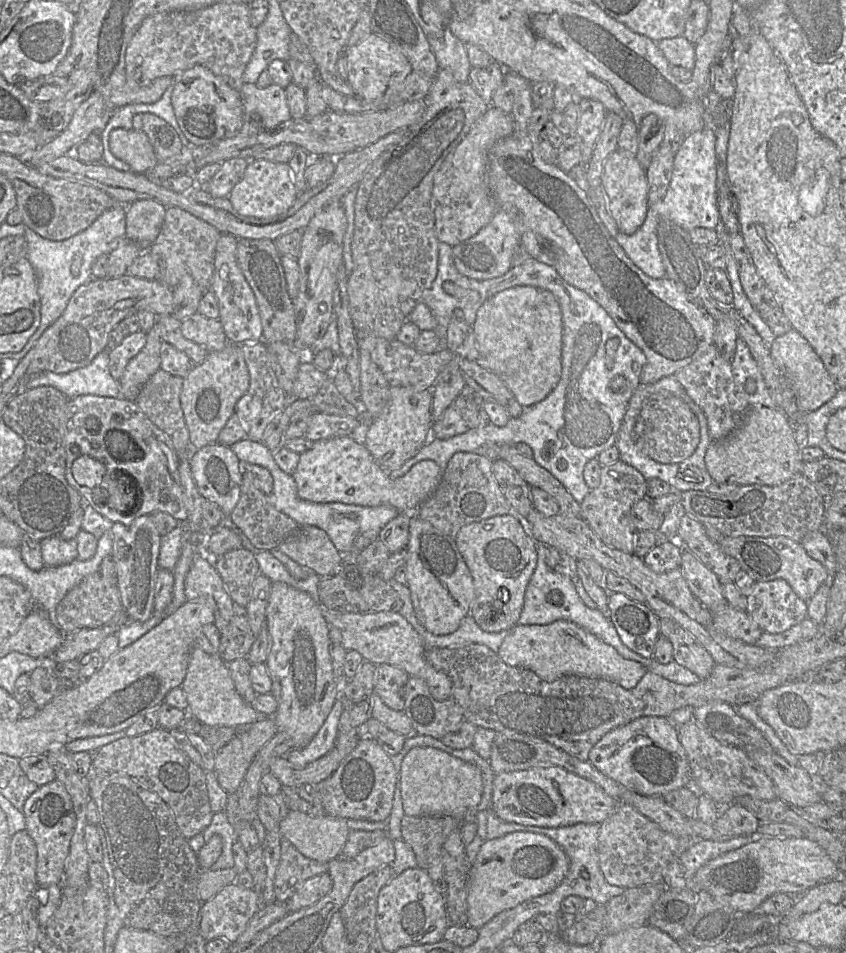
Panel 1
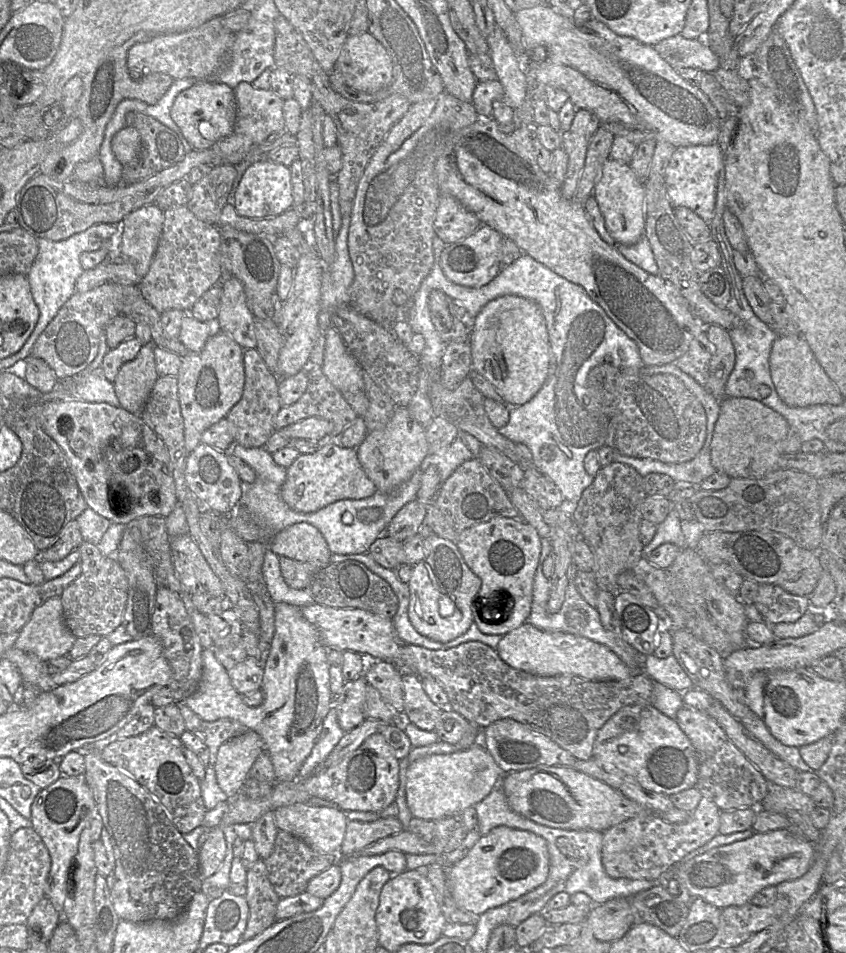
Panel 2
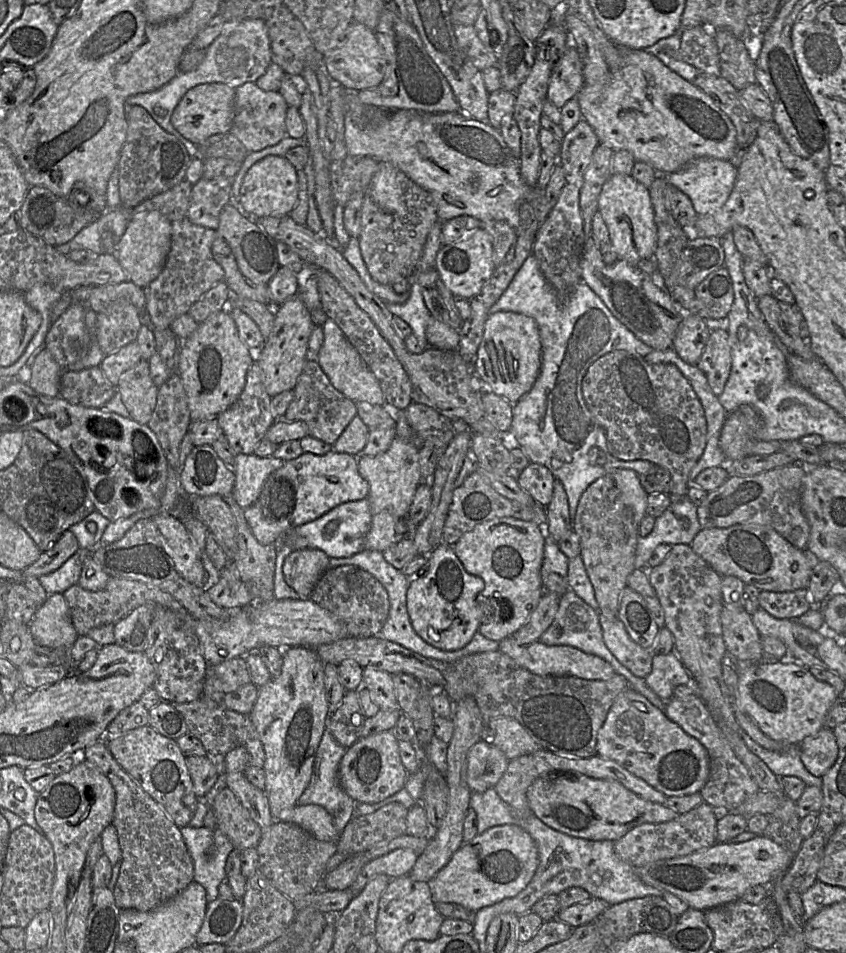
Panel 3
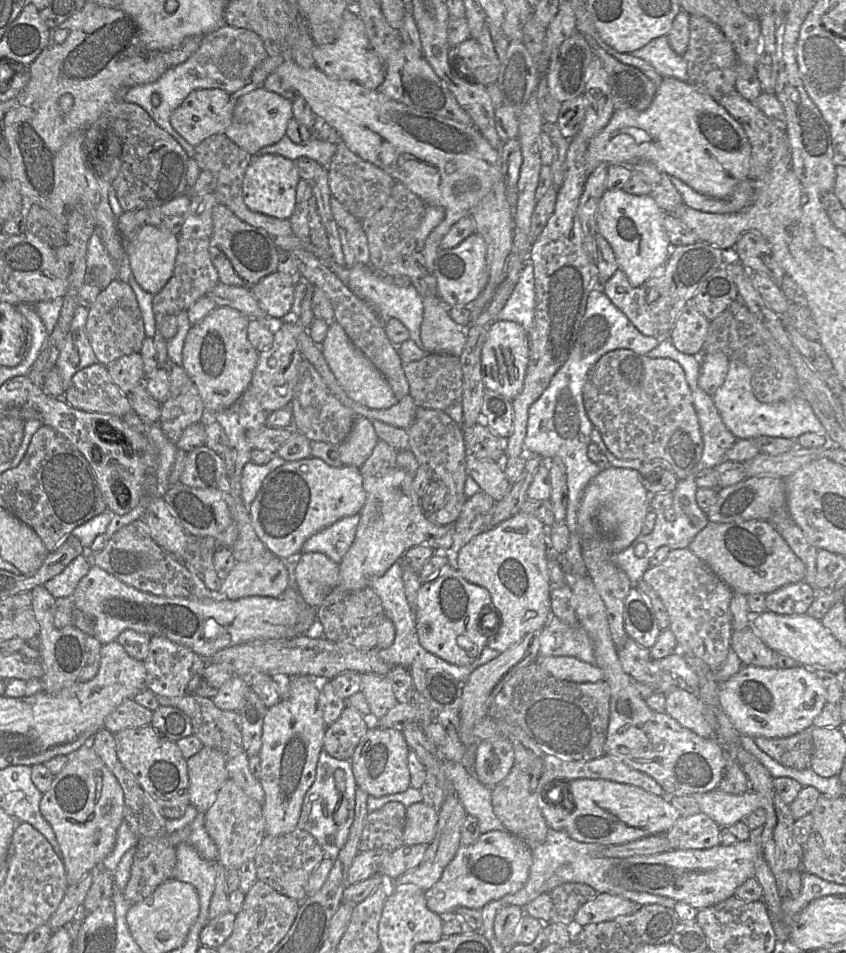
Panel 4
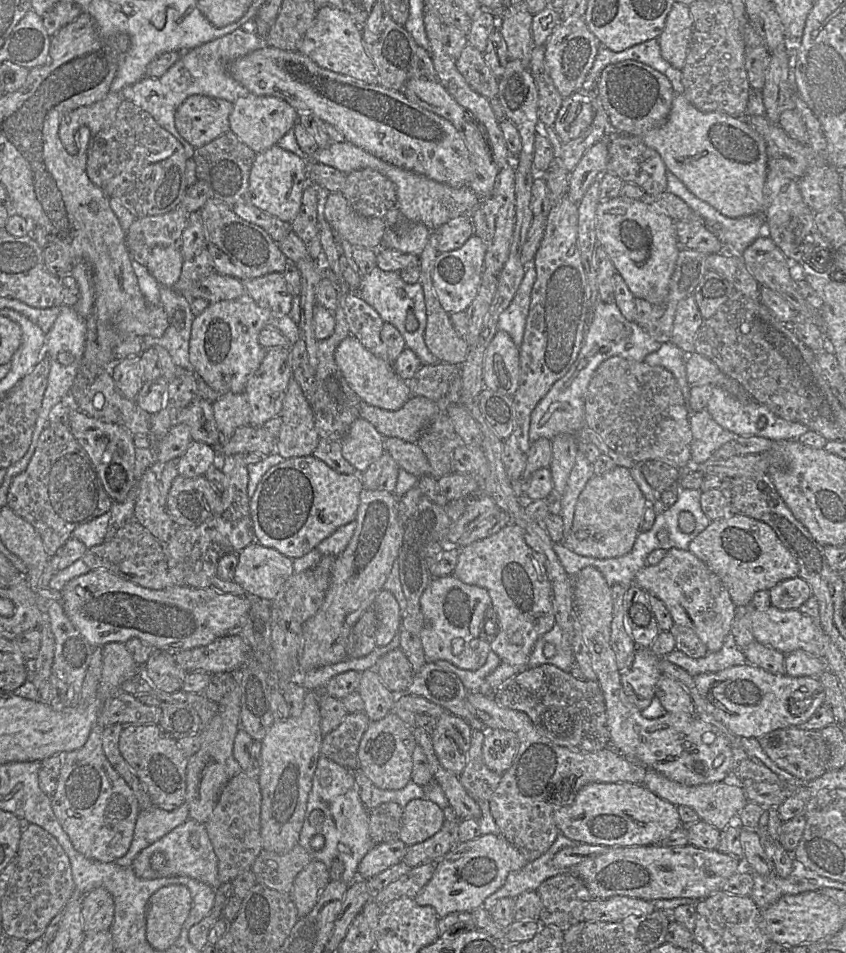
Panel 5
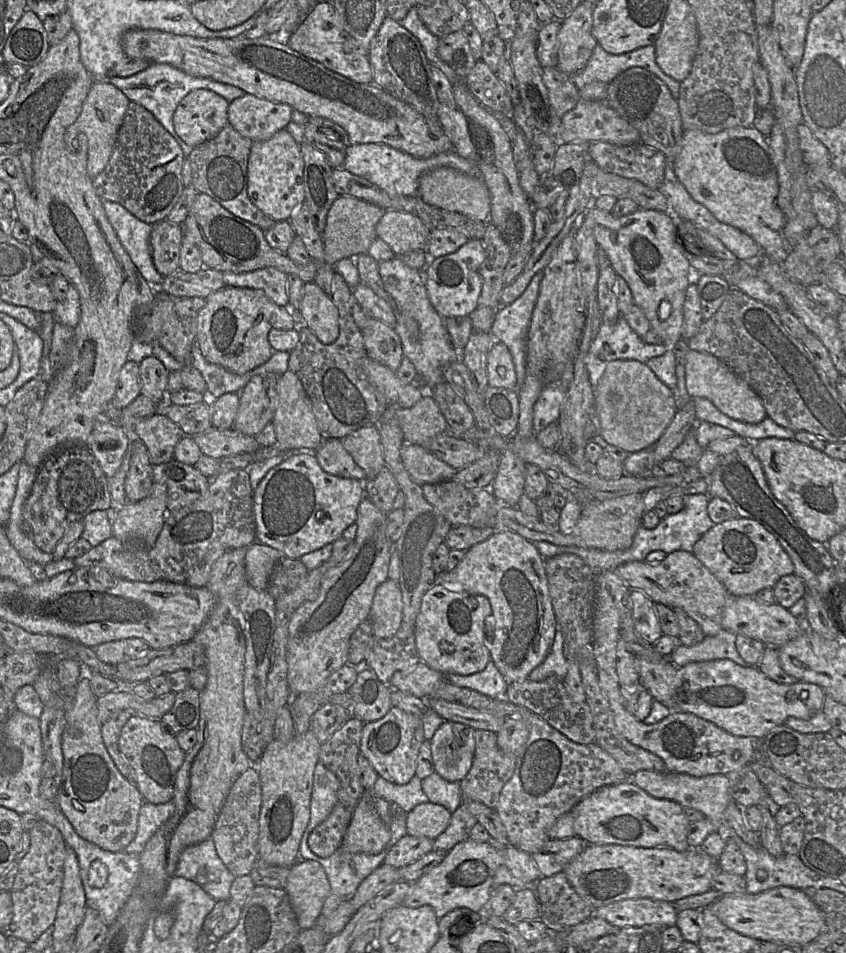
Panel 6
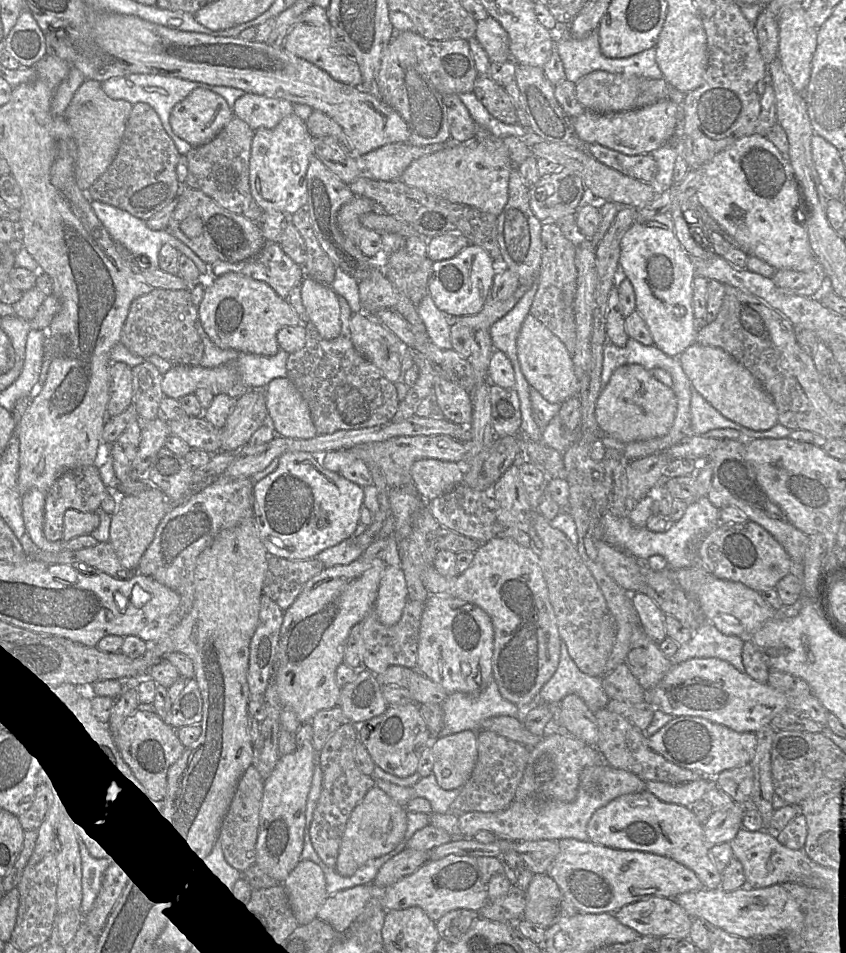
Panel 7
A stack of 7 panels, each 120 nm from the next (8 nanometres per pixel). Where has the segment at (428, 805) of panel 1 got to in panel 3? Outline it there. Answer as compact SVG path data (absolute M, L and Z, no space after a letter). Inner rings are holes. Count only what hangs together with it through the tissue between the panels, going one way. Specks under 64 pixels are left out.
M477 742L467 754L467 784L472 793L494 788L510 760L496 747Z

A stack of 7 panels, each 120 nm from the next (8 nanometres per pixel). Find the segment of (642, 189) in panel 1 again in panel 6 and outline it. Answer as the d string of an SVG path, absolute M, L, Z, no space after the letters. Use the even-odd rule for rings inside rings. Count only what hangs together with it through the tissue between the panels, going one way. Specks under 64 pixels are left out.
M597 207L588 211L588 215L594 220L594 236L598 246L606 252L616 273L627 282L634 304L644 312L652 329L662 339L666 350L673 349L675 343L682 338L683 304L686 290L690 285L690 263L676 242L675 218L669 217L664 211L642 208L619 218L613 216L611 212L600 210Z

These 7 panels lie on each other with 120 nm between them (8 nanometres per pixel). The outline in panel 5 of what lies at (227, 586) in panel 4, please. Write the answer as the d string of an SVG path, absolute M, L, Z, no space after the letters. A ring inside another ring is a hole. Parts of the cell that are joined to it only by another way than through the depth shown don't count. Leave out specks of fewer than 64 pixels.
M253 542L238 554L233 581L243 587L247 595L272 602L283 583L294 573L292 560L275 549Z

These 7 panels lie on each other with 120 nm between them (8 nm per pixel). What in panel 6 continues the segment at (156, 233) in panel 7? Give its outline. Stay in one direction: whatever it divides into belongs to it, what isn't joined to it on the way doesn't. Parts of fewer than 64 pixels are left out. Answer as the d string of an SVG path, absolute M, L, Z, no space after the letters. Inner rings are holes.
M102 201L106 216L132 262L154 290L161 290L163 276L155 268L150 246L153 225L139 220L116 202Z

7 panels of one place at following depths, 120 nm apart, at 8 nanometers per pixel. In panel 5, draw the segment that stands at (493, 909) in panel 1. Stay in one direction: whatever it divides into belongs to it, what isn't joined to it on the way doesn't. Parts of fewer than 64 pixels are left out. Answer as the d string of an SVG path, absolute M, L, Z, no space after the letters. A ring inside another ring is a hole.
M488 834L458 843L436 862L432 878L414 900L421 906L433 907L440 919L453 912L472 912L503 886L510 872L521 870L527 863L524 856L501 835Z

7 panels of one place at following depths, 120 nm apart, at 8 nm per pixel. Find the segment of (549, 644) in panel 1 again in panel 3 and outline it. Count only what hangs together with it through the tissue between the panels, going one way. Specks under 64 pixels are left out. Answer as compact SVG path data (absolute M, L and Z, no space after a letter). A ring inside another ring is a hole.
M510 636L499 642L498 651L506 654L519 666L538 676L574 676L584 680L607 681L616 675L612 665L604 659L584 653L571 646L547 646L540 641L529 645L519 645L513 636Z

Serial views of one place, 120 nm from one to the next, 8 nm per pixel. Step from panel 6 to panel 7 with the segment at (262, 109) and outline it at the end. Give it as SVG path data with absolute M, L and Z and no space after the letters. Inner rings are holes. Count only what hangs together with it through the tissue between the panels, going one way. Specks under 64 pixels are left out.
M245 93L236 100L232 111L256 131L274 128L284 117L294 113L294 104L285 99Z

